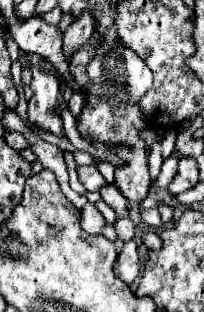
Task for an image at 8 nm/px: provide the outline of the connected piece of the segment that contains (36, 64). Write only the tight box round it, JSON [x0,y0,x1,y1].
[18,53,64,137]

